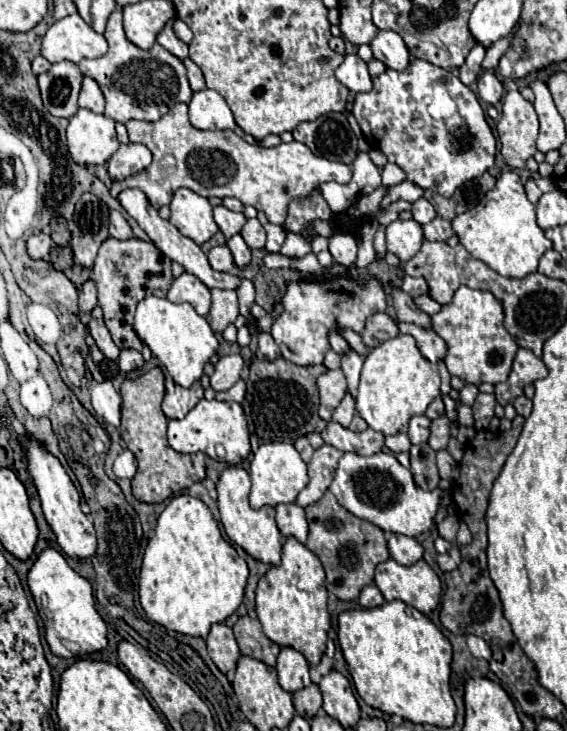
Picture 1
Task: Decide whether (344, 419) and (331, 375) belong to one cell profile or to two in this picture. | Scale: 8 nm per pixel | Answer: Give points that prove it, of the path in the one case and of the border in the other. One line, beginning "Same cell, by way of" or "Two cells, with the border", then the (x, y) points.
Two cells, with the border (331, 421), (334, 410), (340, 405), (340, 402), (342, 402), (342, 400), (347, 396), (347, 393)

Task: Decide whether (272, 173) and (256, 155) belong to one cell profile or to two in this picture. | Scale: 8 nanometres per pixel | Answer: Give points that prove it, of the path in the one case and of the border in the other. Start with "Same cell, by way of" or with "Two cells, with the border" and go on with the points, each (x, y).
Same cell, by way of (264, 169)

